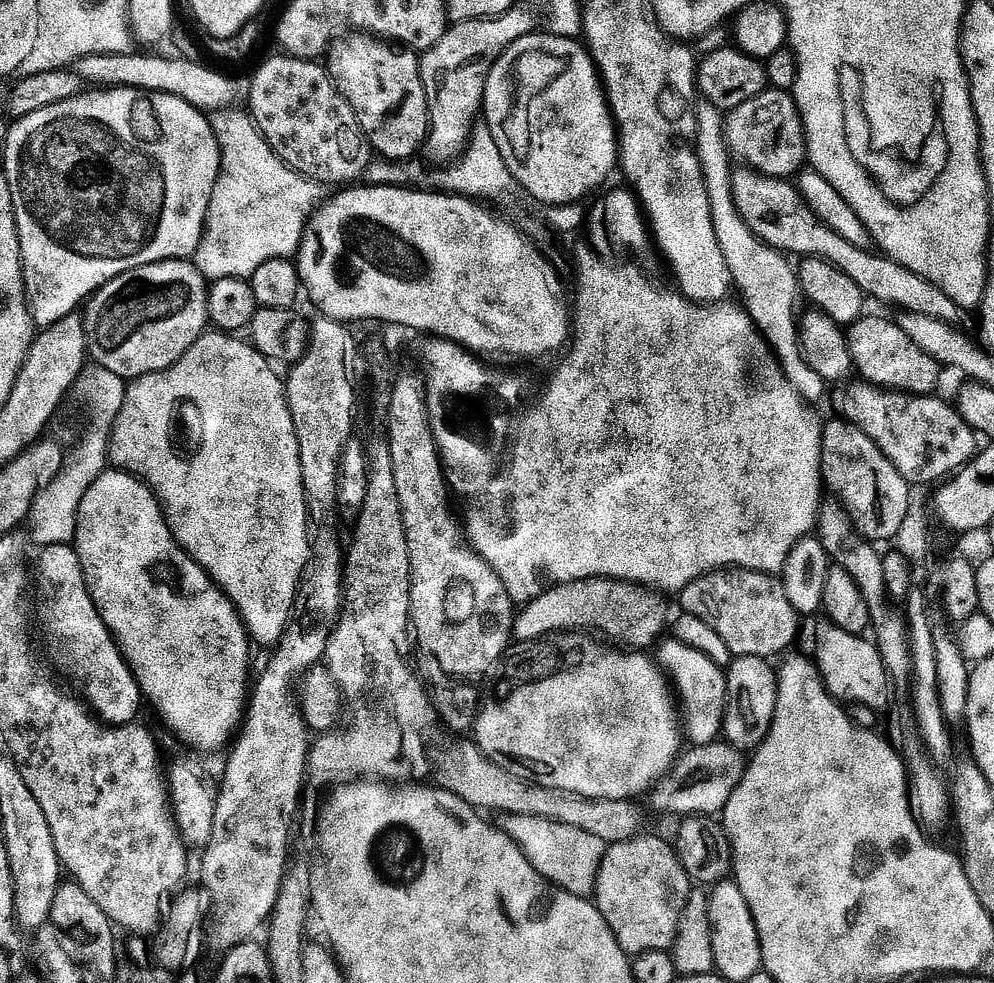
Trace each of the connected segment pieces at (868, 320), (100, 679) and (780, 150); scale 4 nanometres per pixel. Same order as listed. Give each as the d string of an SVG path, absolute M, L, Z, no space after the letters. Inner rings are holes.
M866 314L847 329L846 335L855 371L859 375L861 372L867 383L913 396L930 396L936 392L940 365L914 343L895 319Z
M72 544L50 546L40 548L38 554L40 557L36 560L36 600L40 605L36 608L36 616L40 619L45 634L48 635L48 644L52 647L52 660L56 663L57 670L66 679L76 683L77 690L84 695L83 703L93 713L96 711L105 725L123 726L133 723L139 717L136 715L140 712L140 704L142 705L142 693L136 675L132 673L132 669L128 667L123 654L120 653L120 645L116 643L106 622L102 622L94 606L94 598L90 598L82 562L78 558L75 547Z
M765 90L758 98L750 98L750 102L742 102L742 106L727 113L723 125L729 153L761 176L795 177L808 160L804 123L792 92Z

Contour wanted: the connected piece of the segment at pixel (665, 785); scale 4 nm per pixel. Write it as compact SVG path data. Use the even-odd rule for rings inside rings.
M727 742L689 747L671 769L652 785L650 797L653 810L675 818L701 814L715 817L723 813L726 802L730 802L730 794L734 794L744 776L746 764L740 760L743 760L741 753Z

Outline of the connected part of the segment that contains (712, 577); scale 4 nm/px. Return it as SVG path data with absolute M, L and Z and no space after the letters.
M745 568L710 572L707 576L700 576L694 582L687 584L678 593L678 600L684 607L681 609L687 615L702 618L702 622L706 622L706 626L711 626L722 637L722 642L726 642L733 657L762 656L773 658L772 656L776 655L779 657L791 649L788 647L795 642L796 635L800 632L802 620L786 594L784 581L771 572L751 572Z

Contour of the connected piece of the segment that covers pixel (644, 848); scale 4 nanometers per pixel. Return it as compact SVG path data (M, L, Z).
M636 834L605 851L596 879L594 903L602 918L606 918L614 938L618 938L618 946L629 957L646 950L666 952L678 934L678 922L693 887L669 841L667 844L660 836Z

